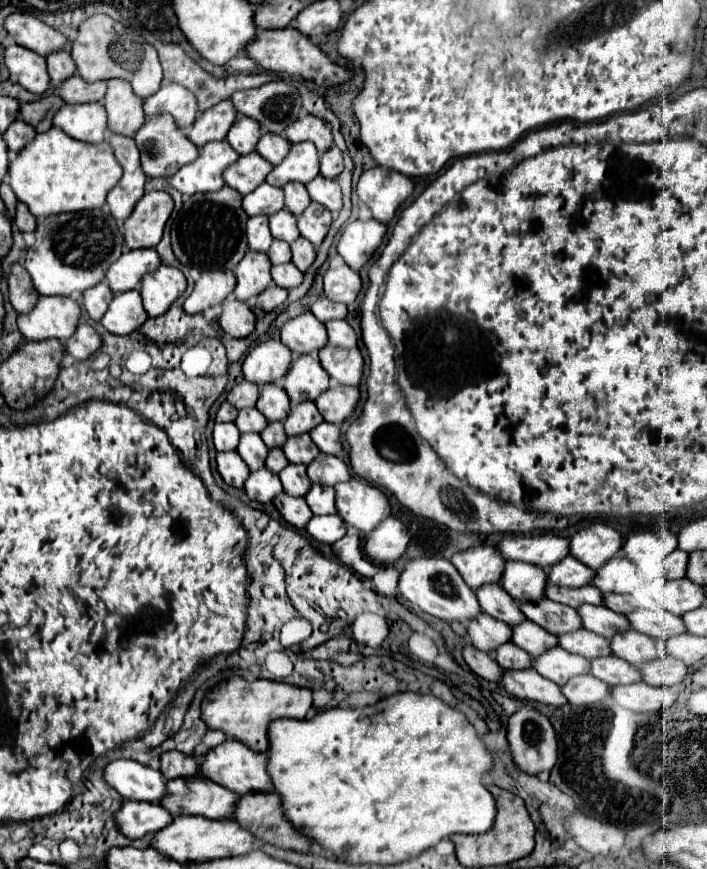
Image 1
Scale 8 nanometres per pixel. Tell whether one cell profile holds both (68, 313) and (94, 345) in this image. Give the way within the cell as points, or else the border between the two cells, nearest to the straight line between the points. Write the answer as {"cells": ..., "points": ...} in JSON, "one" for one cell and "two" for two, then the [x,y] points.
{"cells":"two","points":[[64,342],[67,342],[76,333],[77,327],[80,325],[80,322],[82,321]]}

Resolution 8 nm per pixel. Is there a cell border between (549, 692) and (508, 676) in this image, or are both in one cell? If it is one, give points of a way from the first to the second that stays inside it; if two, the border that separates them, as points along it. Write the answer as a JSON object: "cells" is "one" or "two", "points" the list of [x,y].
{"cells":"one","points":[[534,681],[509,675]]}

